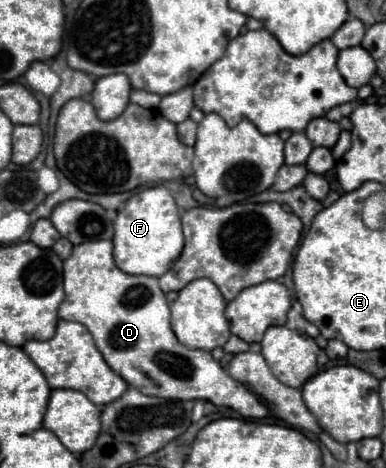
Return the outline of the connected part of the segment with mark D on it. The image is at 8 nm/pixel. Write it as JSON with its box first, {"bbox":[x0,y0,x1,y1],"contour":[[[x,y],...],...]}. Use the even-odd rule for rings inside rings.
{"bbox":[58,241,268,419],"contour":[[[86,241],[76,245],[72,255],[63,262],[63,287],[66,299],[58,307],[60,319],[86,325],[96,341],[98,351],[104,355],[106,363],[110,363],[110,369],[140,393],[180,401],[204,399],[218,407],[230,407],[246,419],[262,419],[268,415],[268,409],[256,399],[256,395],[244,385],[236,383],[236,379],[232,379],[208,351],[186,349],[178,343],[170,327],[170,307],[158,285],[158,279],[148,275],[128,275],[120,271],[112,259],[112,241]]]}

